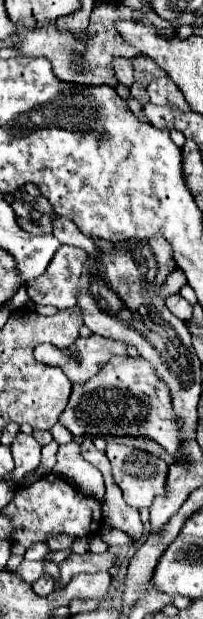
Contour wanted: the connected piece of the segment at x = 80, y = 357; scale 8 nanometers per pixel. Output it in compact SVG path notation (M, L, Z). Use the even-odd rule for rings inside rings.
M91 335L87 339L79 337L77 343L67 351L59 351L53 345L35 347L35 359L47 365L61 367L71 383L83 383L97 375L99 369L113 355L127 357L127 347L119 341L105 339L101 335Z

